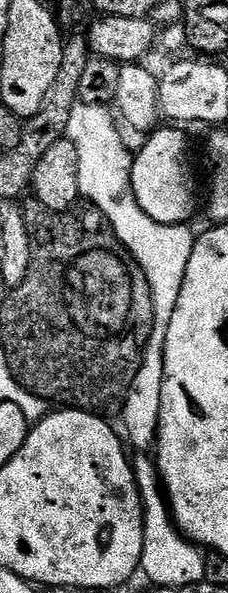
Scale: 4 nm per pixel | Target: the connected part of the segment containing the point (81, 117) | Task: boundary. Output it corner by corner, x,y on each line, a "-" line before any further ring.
76,102
73,108
73,116
69,120
67,139
77,148
77,160
81,160
81,172
79,173
79,193
84,199
88,198
90,205
99,210
109,220
109,224
115,227
115,234
123,241
123,246
131,252
137,260
137,264
147,274
151,294
155,298
155,332
147,344
147,353
143,355
143,365
140,366
137,376
133,380
127,398
123,401
122,429
125,431
126,441
130,449
135,452
151,452
156,449
159,437
159,417
161,416
161,384
163,383
163,341
167,335
167,324
173,320
173,308
177,308
177,296
181,296
181,284
185,280
185,272
189,268
189,256
193,256
196,231
191,231
190,225
174,226
173,224
161,224
153,220
137,204
133,184
131,183
131,166
133,163
132,151
127,151
123,143
123,134
119,131
120,123
116,115
107,106
97,104
85,104

